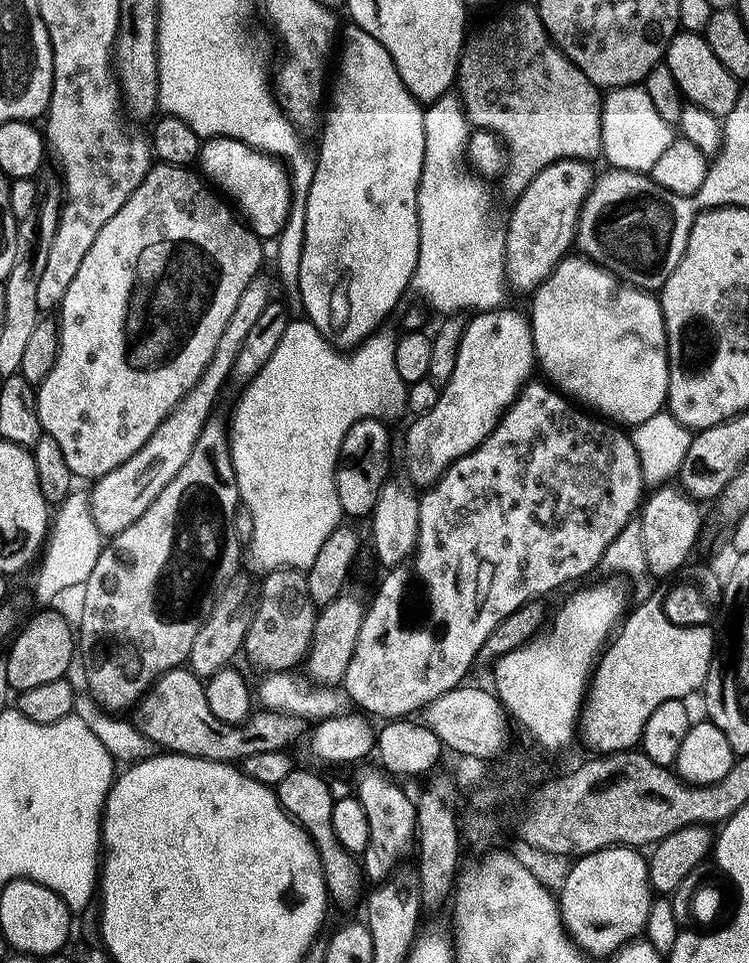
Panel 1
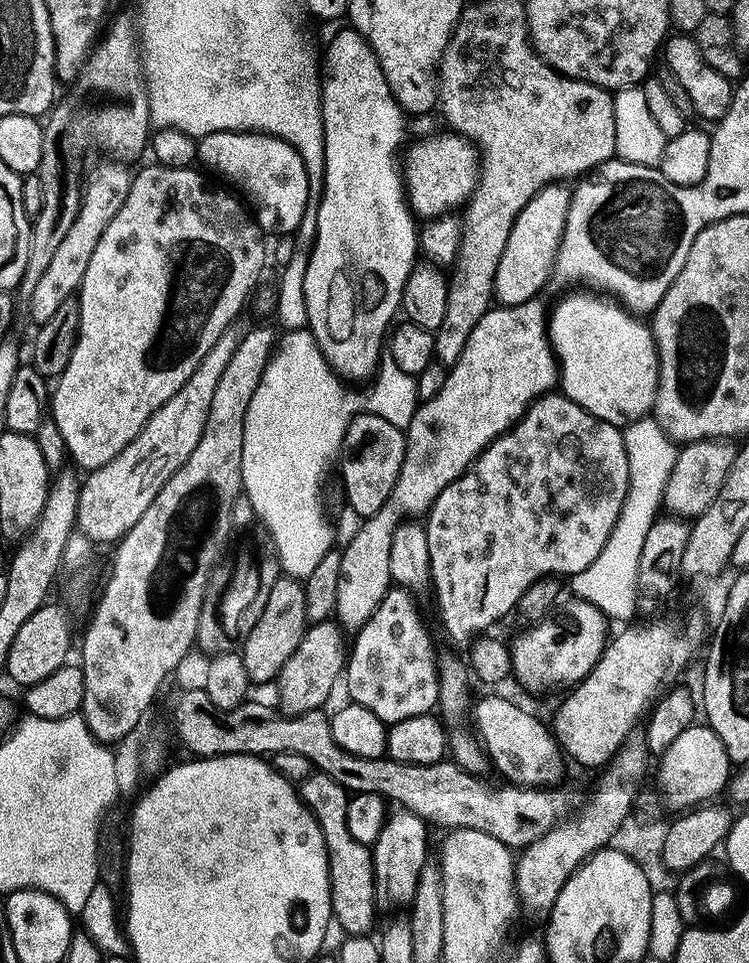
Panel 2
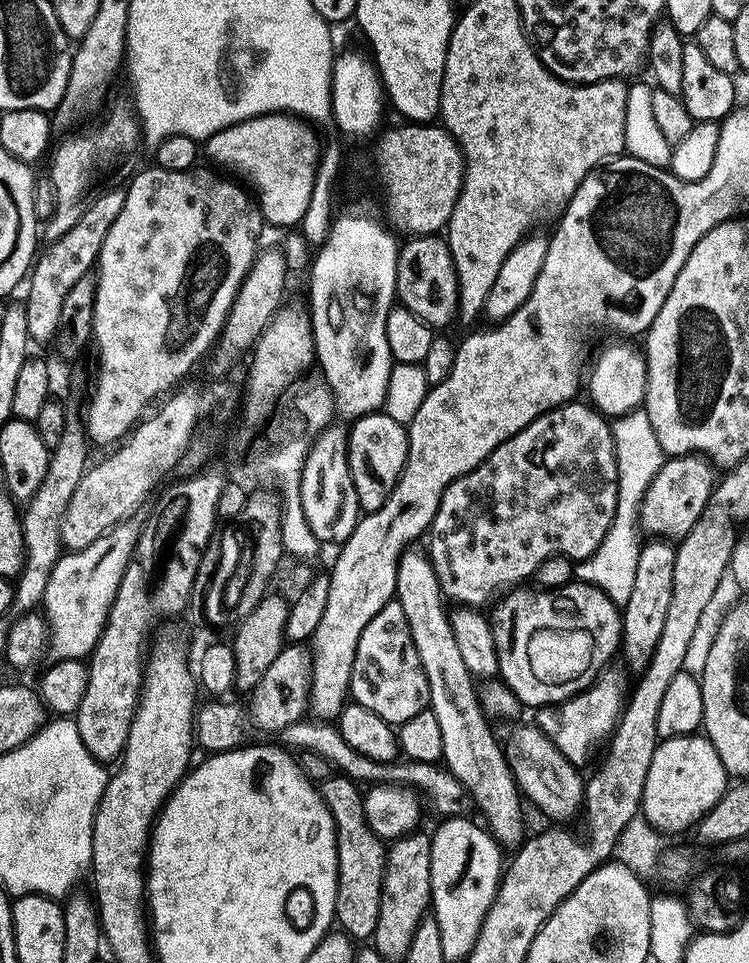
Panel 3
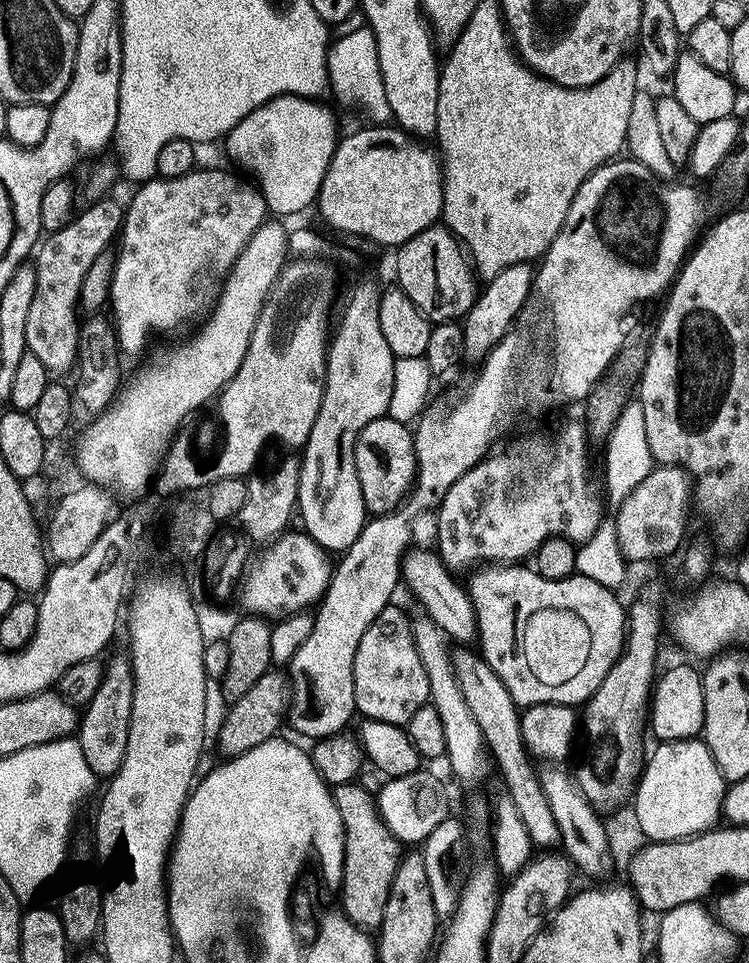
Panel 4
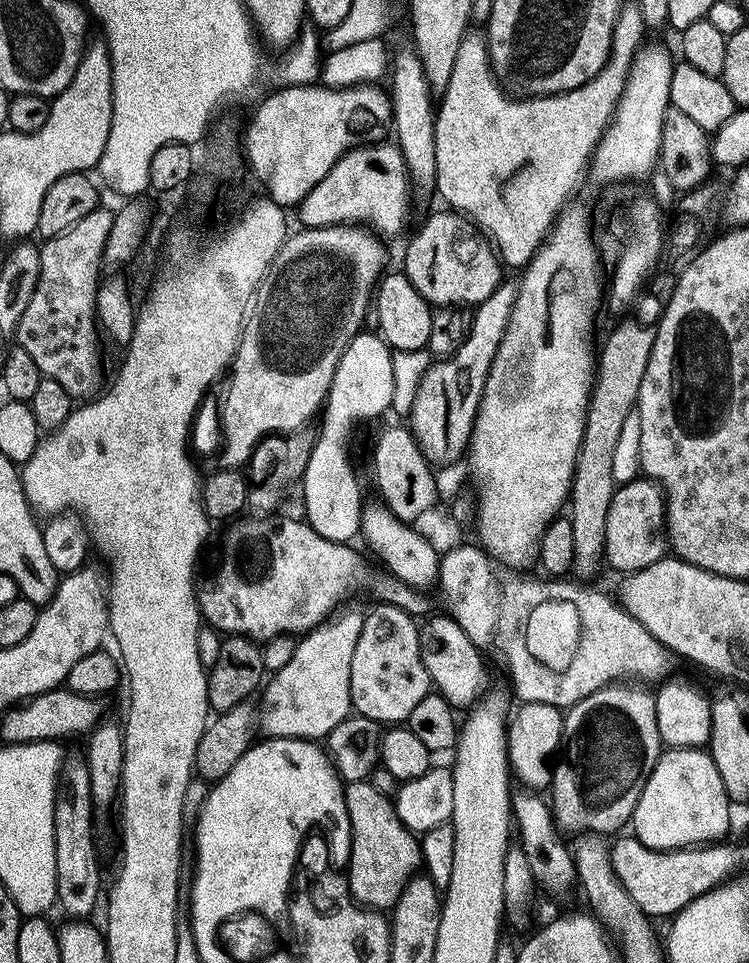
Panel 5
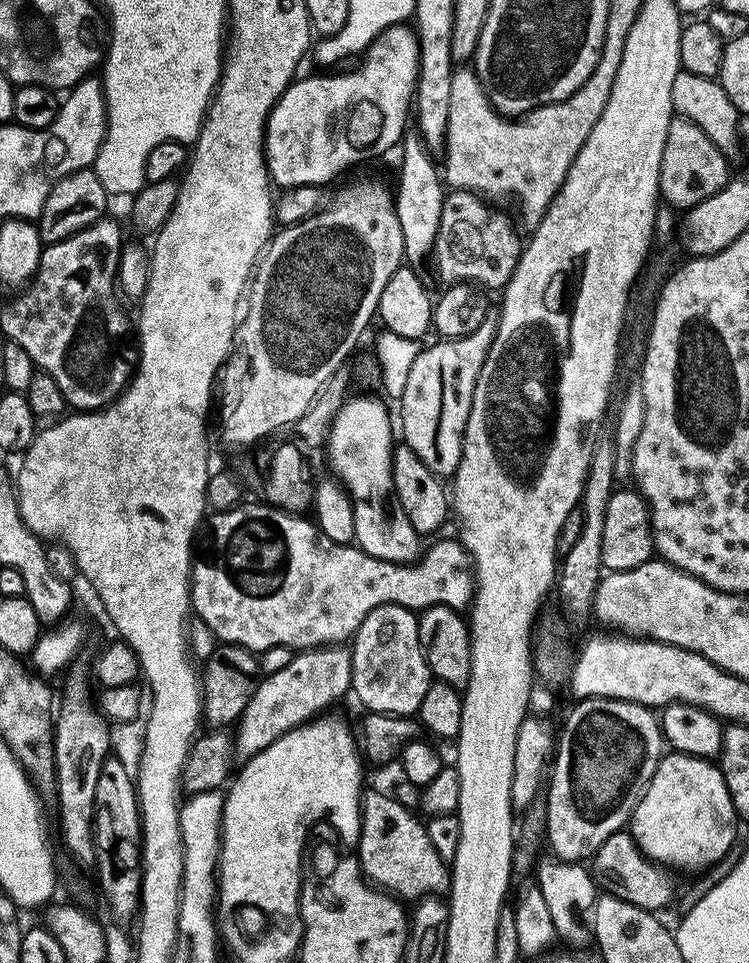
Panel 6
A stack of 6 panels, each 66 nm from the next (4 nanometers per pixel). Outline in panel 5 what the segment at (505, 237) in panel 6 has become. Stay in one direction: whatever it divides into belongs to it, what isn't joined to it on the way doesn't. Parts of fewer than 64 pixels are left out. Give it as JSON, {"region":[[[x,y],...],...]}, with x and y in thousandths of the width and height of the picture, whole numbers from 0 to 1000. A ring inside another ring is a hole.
{"region":[[[582,220],[557,241],[539,262],[537,281],[558,305],[583,321],[640,318],[670,294],[670,271],[662,259],[634,233],[613,220]]]}

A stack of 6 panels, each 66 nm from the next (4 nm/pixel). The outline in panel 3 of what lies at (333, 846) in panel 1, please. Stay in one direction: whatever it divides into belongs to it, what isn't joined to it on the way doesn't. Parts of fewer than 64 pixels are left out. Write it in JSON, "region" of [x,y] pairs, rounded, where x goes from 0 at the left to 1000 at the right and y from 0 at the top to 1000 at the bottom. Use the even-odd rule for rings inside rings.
{"region":[[[443,804],[437,810],[426,811],[425,821],[435,833],[449,859],[451,933],[449,934],[447,958],[451,964],[454,960],[453,967],[471,977],[495,977],[499,966],[505,962],[505,941],[510,933],[514,873],[498,865],[490,856],[485,843],[486,828],[477,811],[466,810],[465,807],[453,804]]]}

